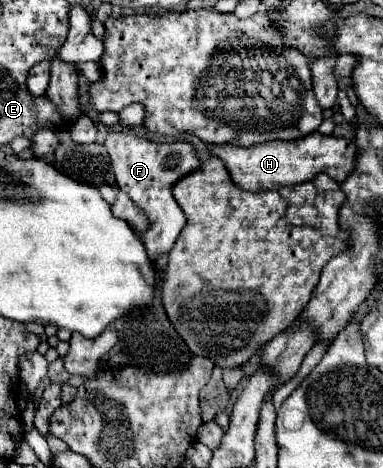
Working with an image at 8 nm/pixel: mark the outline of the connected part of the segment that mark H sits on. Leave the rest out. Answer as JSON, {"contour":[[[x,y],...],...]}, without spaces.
{"contour":[[[313,132],[309,136],[303,136],[291,142],[255,144],[251,148],[223,144],[223,146],[211,146],[209,150],[213,156],[225,162],[225,168],[231,180],[241,190],[247,190],[247,192],[261,192],[261,190],[273,190],[279,186],[301,184],[301,182],[313,180],[317,174],[323,174],[323,172],[341,184],[347,178],[347,172],[351,172],[351,160],[355,160],[355,148],[351,148],[349,140],[323,136],[319,132]]]}

